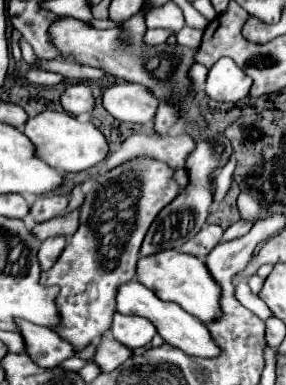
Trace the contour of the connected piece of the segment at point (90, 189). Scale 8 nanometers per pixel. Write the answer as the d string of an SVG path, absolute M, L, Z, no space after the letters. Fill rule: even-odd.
M135 157L115 169L101 171L85 185L79 229L67 237L67 245L57 263L41 273L41 283L59 285L57 307L61 311L61 323L53 329L77 349L109 331L117 287L135 277L139 247L149 225L181 191L173 173L175 169L163 161Z

